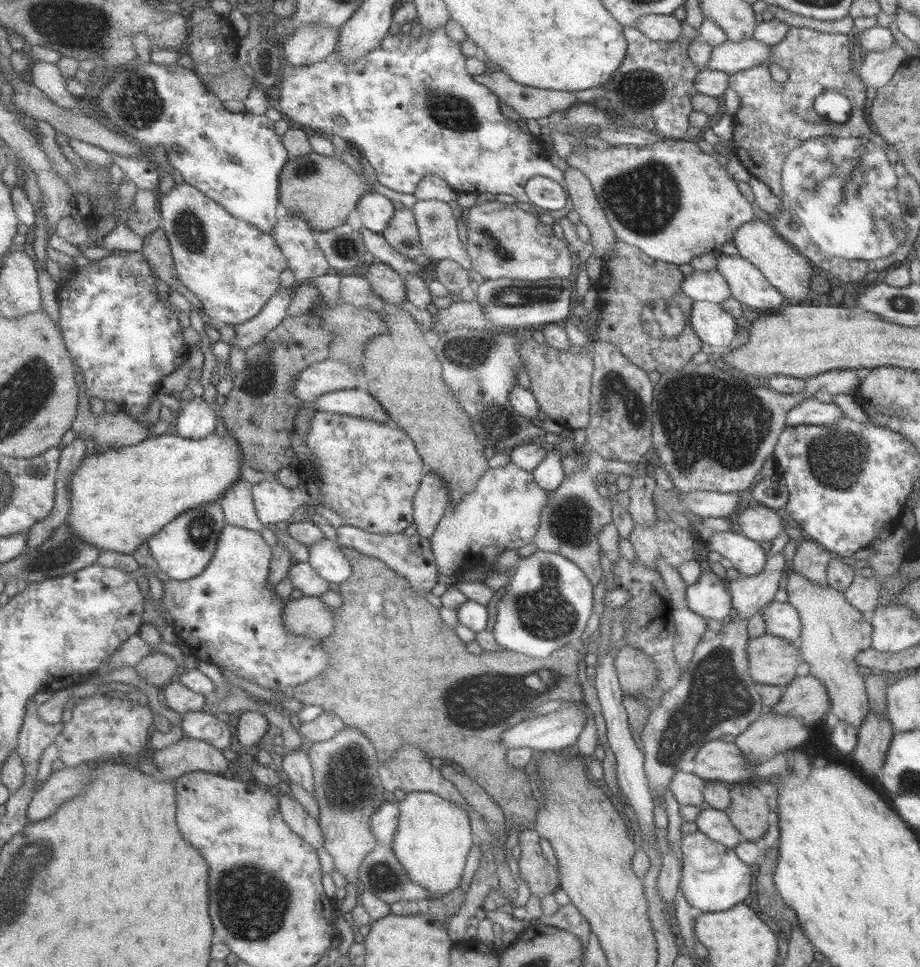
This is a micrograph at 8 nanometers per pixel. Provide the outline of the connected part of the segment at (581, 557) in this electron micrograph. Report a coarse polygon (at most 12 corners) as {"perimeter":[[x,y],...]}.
{"perimeter":[[604,457],[549,494],[532,544],[604,579],[598,534],[612,502],[596,474],[633,479],[639,464]]}

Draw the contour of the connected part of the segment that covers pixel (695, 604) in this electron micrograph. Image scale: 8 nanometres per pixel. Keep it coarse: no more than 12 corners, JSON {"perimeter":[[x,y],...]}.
{"perimeter":[[712,571],[687,586],[687,605],[725,623],[734,611],[729,584]]}

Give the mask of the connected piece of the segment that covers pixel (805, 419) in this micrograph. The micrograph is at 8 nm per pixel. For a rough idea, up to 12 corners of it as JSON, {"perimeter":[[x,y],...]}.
{"perimeter":[[808,397],[788,411],[785,426],[832,425],[844,415],[834,400]]}

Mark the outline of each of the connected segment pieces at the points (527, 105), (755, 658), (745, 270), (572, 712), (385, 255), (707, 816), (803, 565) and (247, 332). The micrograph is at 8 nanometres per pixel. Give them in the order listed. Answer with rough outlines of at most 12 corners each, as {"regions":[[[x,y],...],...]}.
{"regions":[[[505,71],[474,76],[521,117],[544,118],[577,92],[518,84]],[[767,633],[746,652],[754,682],[787,686],[798,644]],[[720,253],[715,268],[731,295],[756,312],[787,298],[740,255]],[[574,700],[507,728],[506,748],[566,751],[584,730]],[[363,224],[375,261],[398,272],[424,273],[426,262],[404,256],[381,232]],[[703,808],[694,824],[710,840],[744,840],[725,811]],[[802,542],[794,570],[812,584],[828,585],[827,570],[836,556],[820,544]],[[281,287],[260,315],[236,325],[247,352],[288,318],[297,287]]]}

